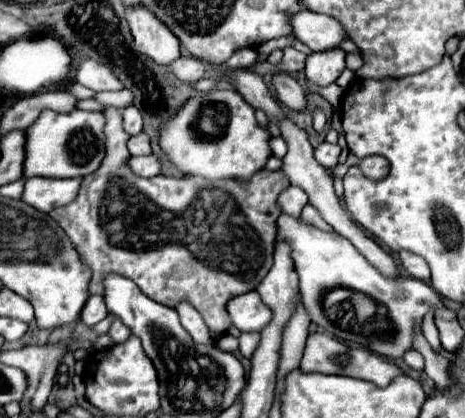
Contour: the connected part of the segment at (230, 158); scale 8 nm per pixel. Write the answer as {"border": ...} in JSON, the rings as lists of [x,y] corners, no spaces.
{"border":[[[211,90],[205,96],[197,94],[191,98],[171,122],[165,122],[159,144],[183,174],[199,174],[207,180],[247,180],[271,156],[269,134],[259,128],[255,110],[237,90]]]}

